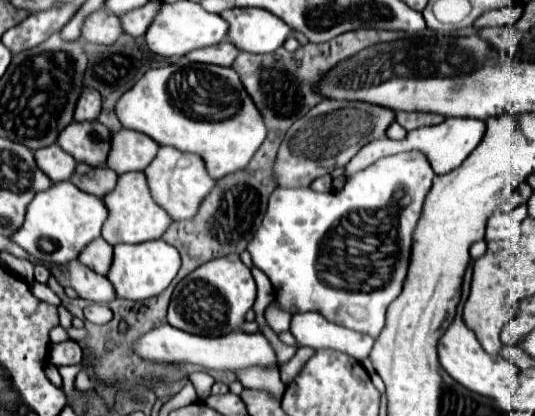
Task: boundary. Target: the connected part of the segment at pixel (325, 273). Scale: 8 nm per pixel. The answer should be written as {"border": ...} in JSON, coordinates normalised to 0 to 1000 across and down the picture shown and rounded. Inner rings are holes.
{"border":[[[755,365],[710,380],[665,413],[636,462],[516,452],[490,543],[464,587],[471,630],[505,668],[531,745],[598,750],[624,779],[707,808],[729,726],[751,702],[770,611],[770,558],[811,428],[793,370]]]}

